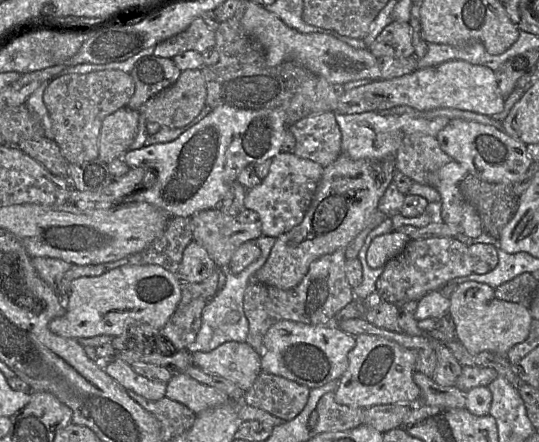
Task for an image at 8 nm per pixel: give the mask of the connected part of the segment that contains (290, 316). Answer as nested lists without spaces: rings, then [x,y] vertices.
[[[338,249],[313,261],[301,282],[291,289],[265,285],[253,277],[245,289],[243,300],[249,325],[246,342],[262,355],[263,338],[273,324],[282,320],[308,325],[333,324],[336,314],[354,299],[353,288],[346,279],[345,249]]]

